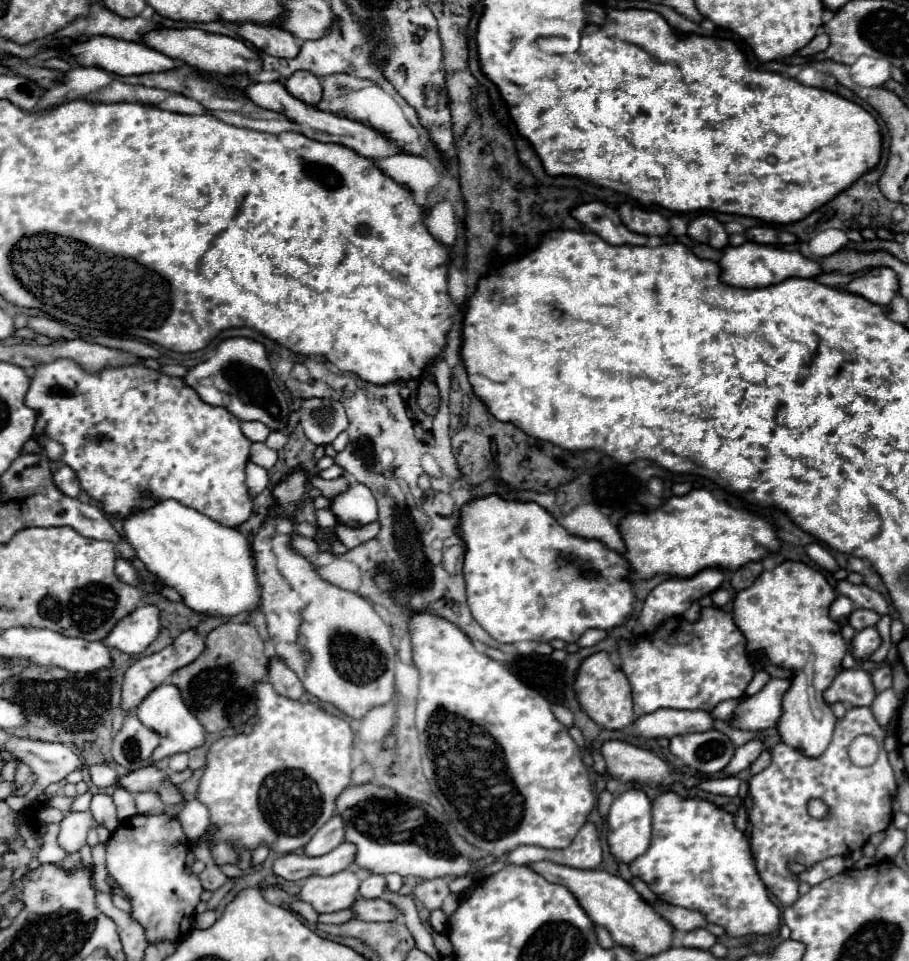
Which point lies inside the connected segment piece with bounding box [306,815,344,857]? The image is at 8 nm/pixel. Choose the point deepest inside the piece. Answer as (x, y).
(331, 835)

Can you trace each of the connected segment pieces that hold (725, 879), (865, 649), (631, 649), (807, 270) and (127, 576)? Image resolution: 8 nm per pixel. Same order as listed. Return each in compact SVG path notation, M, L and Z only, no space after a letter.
M662 791L652 803L652 831L654 839L644 855L630 863L632 875L640 877L648 887L668 903L698 911L708 923L720 925L730 937L742 935L770 935L782 925L782 911L772 903L764 881L758 877L750 853L750 841L744 831L734 825L734 815L720 809L712 801L700 797L680 797L674 791Z
M866 627L864 631L858 631L852 639L852 653L854 657L870 657L878 647L882 645L882 639L876 631L876 627Z
M702 607L694 623L672 617L652 633L636 637L636 641L620 639L618 659L632 685L636 717L662 707L712 711L720 701L742 697L754 677L754 667L746 655L746 639L734 625L732 615L720 607Z
M746 241L740 247L726 247L718 263L720 263L720 279L724 279L724 283L734 287L766 287L766 285L780 283L788 277L814 277L822 273L818 263L802 257L800 253L784 251L752 241Z
M116 559L116 575L120 581L124 581L128 585L138 585L138 575L136 575L134 567L124 559Z

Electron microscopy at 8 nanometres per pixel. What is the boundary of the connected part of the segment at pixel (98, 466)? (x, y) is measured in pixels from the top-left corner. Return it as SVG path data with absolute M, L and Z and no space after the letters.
M56 359L52 363L46 365L38 365L36 373L32 377L30 383L30 391L26 395L26 405L30 409L38 411L38 421L36 421L36 441L44 447L46 455L50 461L62 461L68 467L74 469L76 477L80 479L82 489L96 501L104 503L104 511L116 517L124 517L134 509L144 509L152 505L152 499L142 499L142 493L152 493L156 499L176 499L178 503L192 507L196 511L200 511L202 515L210 517L212 521L224 525L224 527L238 527L242 525L250 513L252 513L252 499L244 487L244 467L246 467L246 459L248 459L248 451L250 451L250 441L242 435L240 431L240 419L234 417L230 411L226 411L224 407L212 407L206 405L204 401L200 401L200 397L196 395L194 389L186 387L182 383L180 377L166 377L158 371L146 369L142 365L128 365L128 367L116 367L116 369L104 369L100 373L86 373L82 371L74 361L70 359Z

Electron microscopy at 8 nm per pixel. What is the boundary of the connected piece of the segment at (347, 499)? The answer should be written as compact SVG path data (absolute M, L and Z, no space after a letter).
M362 483L348 485L346 491L330 497L330 511L346 527L362 527L378 519L376 499Z

